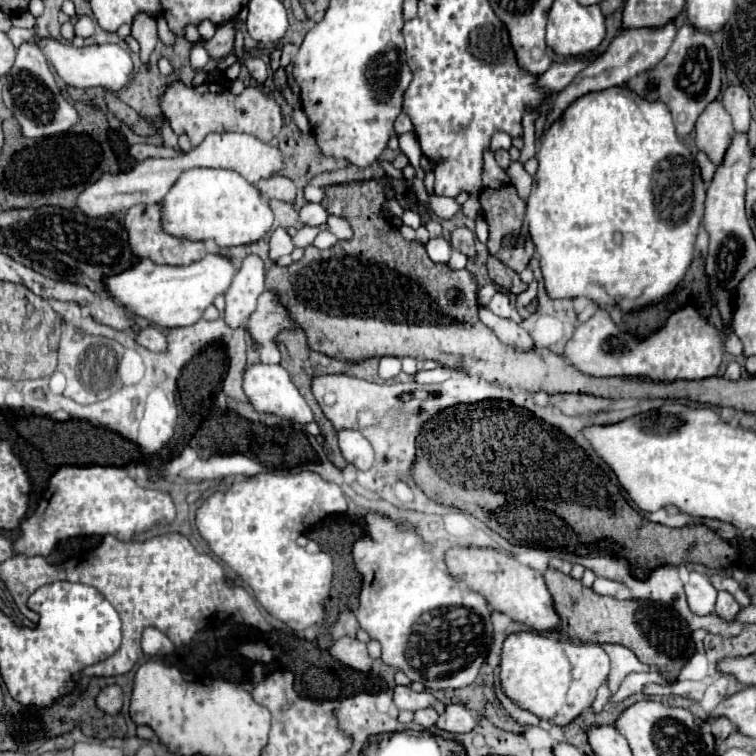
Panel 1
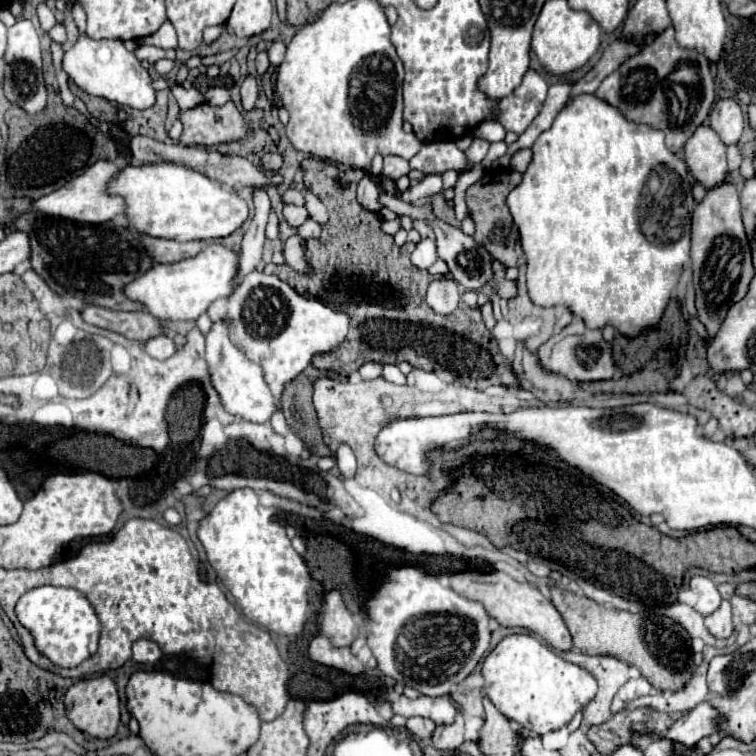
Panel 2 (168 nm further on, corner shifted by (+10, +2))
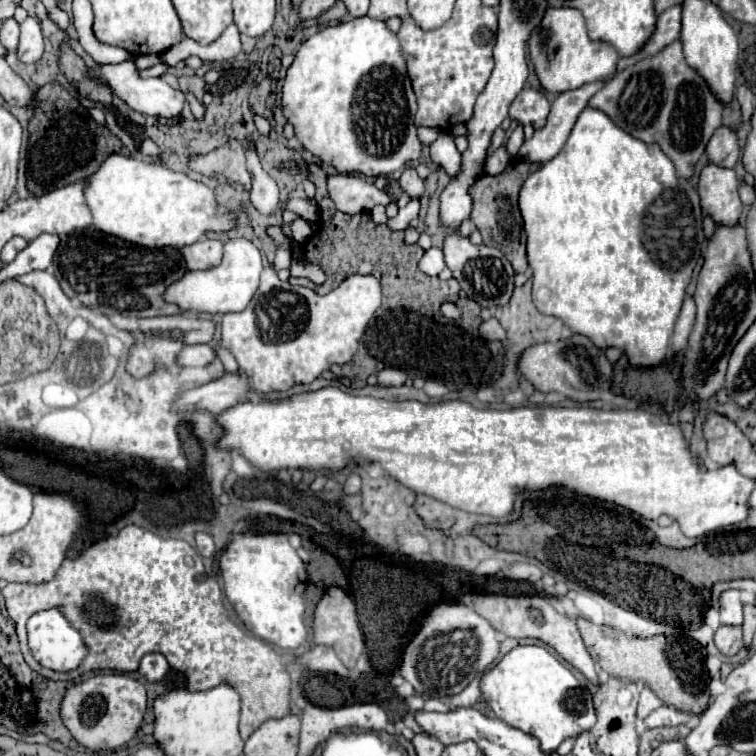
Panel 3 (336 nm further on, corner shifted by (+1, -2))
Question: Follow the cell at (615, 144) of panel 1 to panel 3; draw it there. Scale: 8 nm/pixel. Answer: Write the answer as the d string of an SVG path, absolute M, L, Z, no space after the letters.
M587 106L579 114L575 128L573 128L571 136L567 138L563 150L551 162L545 162L537 172L533 172L525 180L525 184L519 192L519 210L521 210L523 222L525 222L527 258L533 268L533 302L535 302L537 310L543 314L561 318L573 332L591 338L593 344L597 344L599 348L615 346L615 348L627 352L629 362L633 366L661 364L667 356L669 338L673 334L673 326L679 316L679 310L681 310L681 304L685 298L685 290L691 282L693 268L697 264L697 258L701 258L701 244L705 242L705 234L703 234L703 226L701 226L699 194L691 186L689 180L677 176L675 164L669 160L669 156L665 156L665 152L657 144L645 144L645 142L629 136L629 132L617 128L617 124L613 124L613 120L609 120L609 116L605 116L605 112Z

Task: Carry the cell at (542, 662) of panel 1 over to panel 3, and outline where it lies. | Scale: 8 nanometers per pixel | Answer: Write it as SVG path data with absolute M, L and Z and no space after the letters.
M545 646L513 648L497 666L483 674L481 692L497 718L539 738L545 752L557 750L565 738L579 736L597 720L591 692Z

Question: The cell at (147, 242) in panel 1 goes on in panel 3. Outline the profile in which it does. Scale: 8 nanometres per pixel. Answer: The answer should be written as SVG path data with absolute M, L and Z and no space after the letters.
M199 240L191 246L181 248L181 254L185 256L189 270L207 270L221 262L223 244L219 240Z

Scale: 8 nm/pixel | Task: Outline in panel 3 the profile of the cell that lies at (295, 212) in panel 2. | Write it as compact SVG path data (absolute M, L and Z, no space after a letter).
M297 218L297 220L291 224L291 230L293 230L293 238L295 238L299 244L303 244L303 242L311 236L311 228L309 228L309 224L307 224L303 218Z

